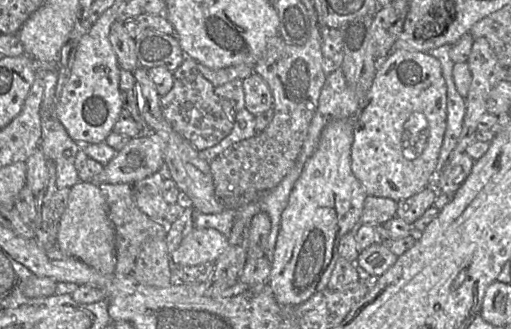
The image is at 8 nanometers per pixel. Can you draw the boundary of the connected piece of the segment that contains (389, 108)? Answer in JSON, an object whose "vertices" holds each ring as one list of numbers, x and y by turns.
{"vertices":[[393,49,377,69,356,113,348,118,353,131,351,170,368,196,396,202,428,186,436,169,447,121,447,86,440,62,426,53]]}

